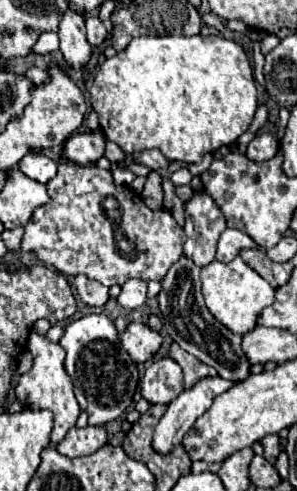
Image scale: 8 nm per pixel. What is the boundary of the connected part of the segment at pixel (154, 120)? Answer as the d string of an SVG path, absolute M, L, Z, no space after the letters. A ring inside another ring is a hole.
M139 36L139 38L133 38L125 50L117 52L113 58L107 58L99 66L89 94L91 94L91 106L99 114L101 130L105 132L105 136L111 142L119 144L123 148L123 152L157 148L163 152L163 156L167 160L179 160L185 164L201 162L201 158L207 152L213 152L213 150L219 150L221 146L233 144L243 132L247 132L247 128L255 116L255 110L257 110L257 88L255 88L255 80L253 80L249 60L247 60L247 56L239 44L235 44L233 40L225 40L221 36L207 36L207 38L205 36Z

